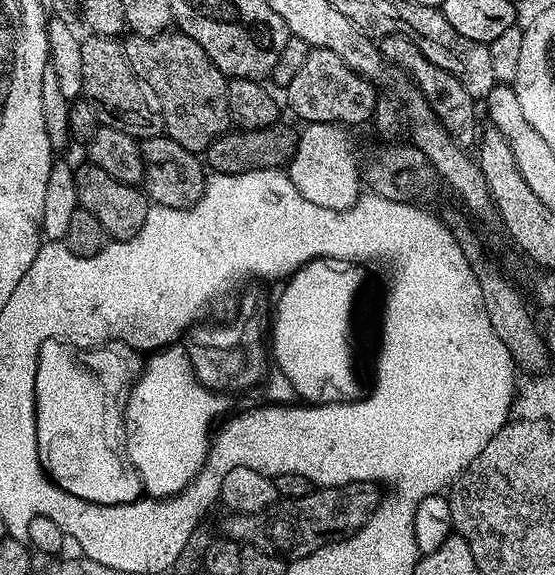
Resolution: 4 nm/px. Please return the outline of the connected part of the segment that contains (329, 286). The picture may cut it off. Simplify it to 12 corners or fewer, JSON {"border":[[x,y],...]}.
{"border":[[358,262],[284,282],[271,357],[302,402],[373,393],[353,308]]}

